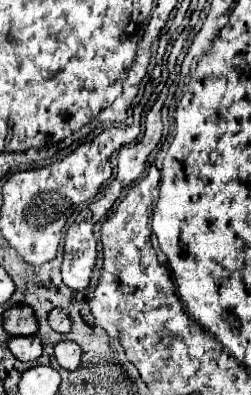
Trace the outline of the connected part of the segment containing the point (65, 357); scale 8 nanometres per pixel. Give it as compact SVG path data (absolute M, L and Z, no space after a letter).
M64 340L64 342L58 342L58 344L54 346L54 356L56 356L58 364L60 364L64 370L76 370L78 364L80 364L82 348L80 348L76 342Z

